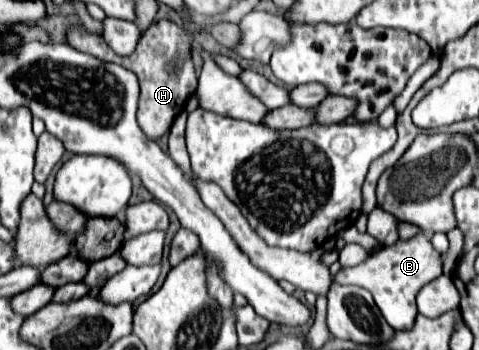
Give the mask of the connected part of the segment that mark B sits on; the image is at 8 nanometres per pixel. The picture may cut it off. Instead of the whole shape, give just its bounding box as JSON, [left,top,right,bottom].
[335,232,443,330]

